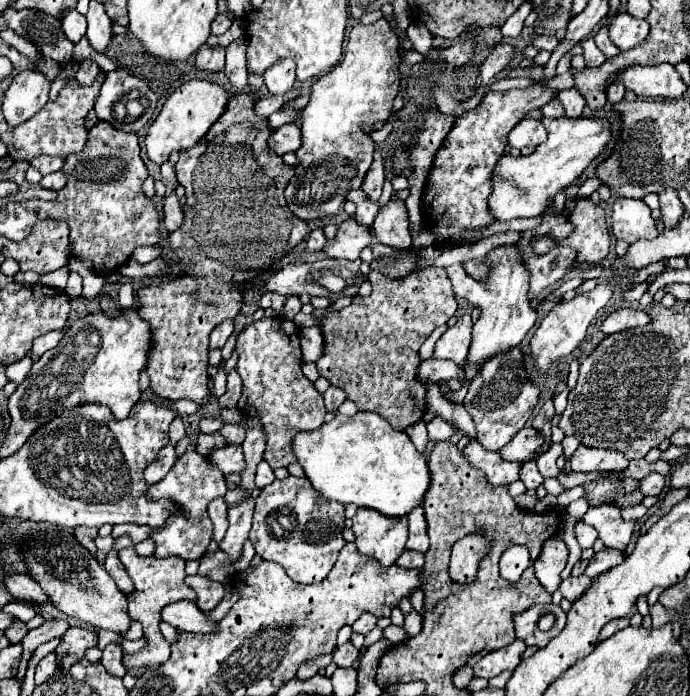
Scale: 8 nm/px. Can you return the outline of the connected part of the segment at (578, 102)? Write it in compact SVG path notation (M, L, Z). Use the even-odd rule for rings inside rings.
M570 88L570 90L562 90L558 94L558 100L562 102L562 106L566 108L566 116L568 118L580 118L582 112L584 112L584 96L576 90L576 88Z

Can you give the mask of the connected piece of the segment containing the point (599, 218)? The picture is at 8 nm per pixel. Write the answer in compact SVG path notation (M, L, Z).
M590 198L576 200L576 208L570 214L576 230L564 240L564 244L578 250L578 264L596 264L608 256L610 234L604 220L604 210Z

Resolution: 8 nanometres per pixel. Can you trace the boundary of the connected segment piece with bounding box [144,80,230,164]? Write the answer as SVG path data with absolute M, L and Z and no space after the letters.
M190 80L184 82L162 106L160 114L152 122L148 136L146 136L146 148L148 148L148 158L156 164L164 164L170 156L170 152L186 150L192 148L206 132L208 128L224 114L228 106L228 90L224 90L216 82L208 80Z

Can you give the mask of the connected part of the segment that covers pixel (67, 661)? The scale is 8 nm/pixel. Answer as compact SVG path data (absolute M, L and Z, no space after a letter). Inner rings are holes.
M82 626L68 628L66 634L62 636L62 656L58 656L58 666L70 668L80 658L84 658L84 652L88 648L94 648L96 644L98 644L96 632L82 628Z

